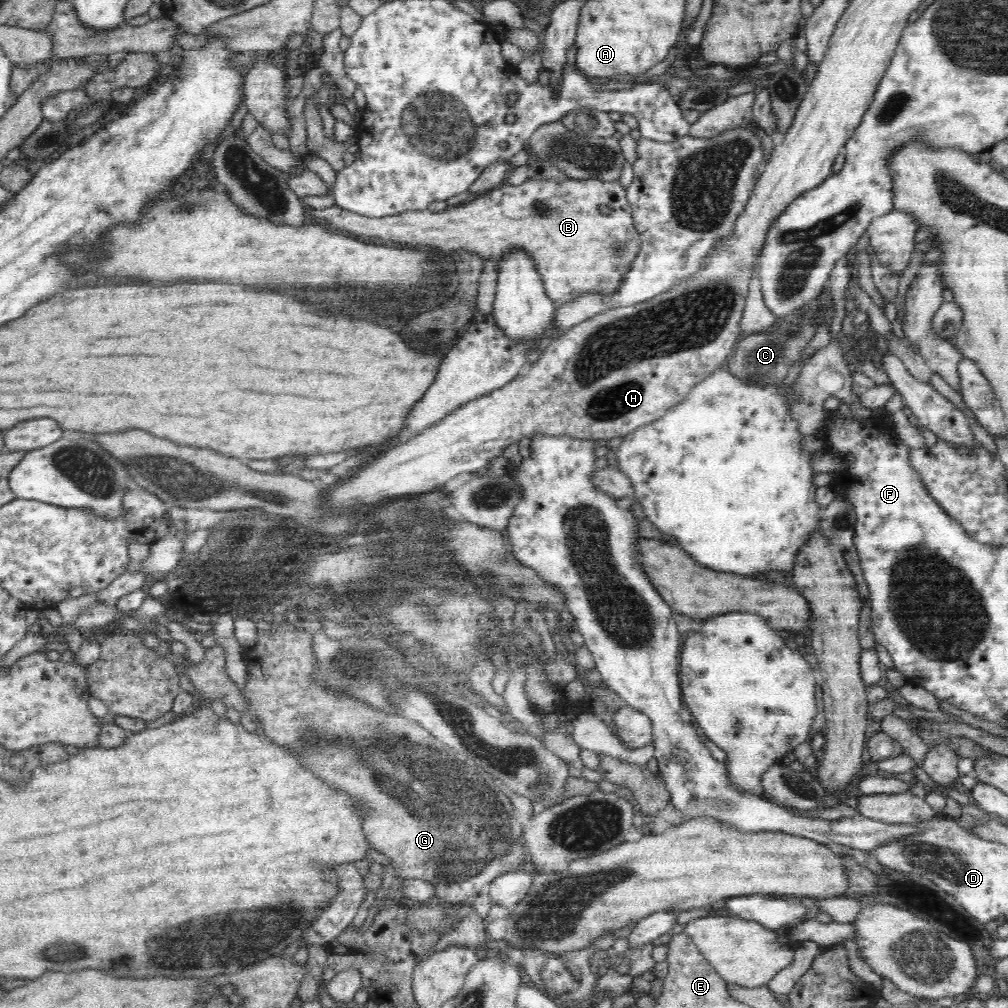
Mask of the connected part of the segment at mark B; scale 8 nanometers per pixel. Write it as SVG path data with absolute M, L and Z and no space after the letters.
M527 179L518 186L507 184L499 185L491 190L490 194L479 194L472 197L464 205L448 206L443 211L431 212L429 209L424 210L407 210L392 216L382 218L365 217L358 213L353 213L351 210L346 210L338 207L337 205L330 206L324 209L314 209L304 206L304 214L308 213L312 215L312 218L320 219L320 222L328 223L328 226L332 226L332 229L338 228L338 230L344 230L344 232L350 232L350 234L356 234L360 238L380 238L382 242L396 242L396 244L408 244L408 246L436 246L438 250L444 250L444 254L454 254L452 250L464 249L464 251L470 251L480 255L483 260L488 258L494 259L496 265L500 268L501 256L505 254L509 248L523 248L531 257L535 260L536 267L539 270L539 274L543 278L544 288L546 294L550 297L556 305L570 301L576 298L577 295L581 295L587 292L601 292L606 294L612 294L620 286L621 279L624 278L629 272L629 267L632 266L637 254L641 247L641 240L636 231L635 219L632 214L632 209L627 200L627 190L623 188L619 180L612 182L602 182L600 179Z

